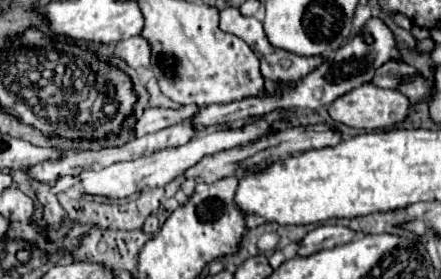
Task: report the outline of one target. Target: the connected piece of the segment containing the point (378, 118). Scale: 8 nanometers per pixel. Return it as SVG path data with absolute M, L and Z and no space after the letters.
M359 85L357 89L351 89L349 93L337 97L337 101L333 101L327 109L333 121L345 123L355 129L365 129L365 131L379 129L379 127L383 129L383 127L401 123L409 115L409 111L411 111L411 105L405 95L401 95L395 89L381 89L375 85Z

